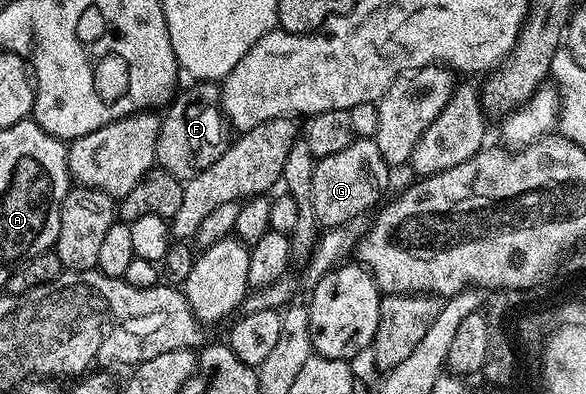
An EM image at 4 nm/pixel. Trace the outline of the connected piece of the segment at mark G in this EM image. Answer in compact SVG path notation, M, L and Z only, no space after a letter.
M355 138L337 154L321 157L312 174L312 204L319 225L323 229L335 228L357 216L366 216L369 208L377 209L390 184L390 172L391 165L380 154L380 146L373 138Z

